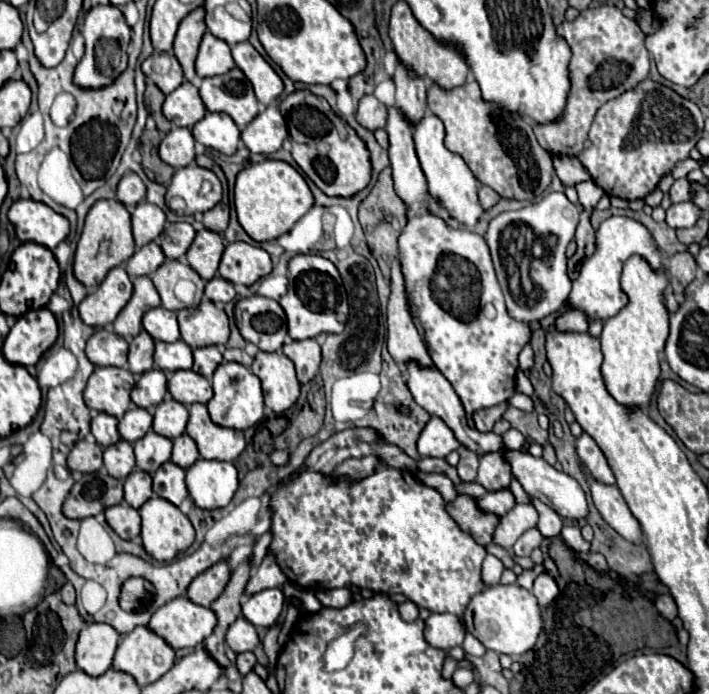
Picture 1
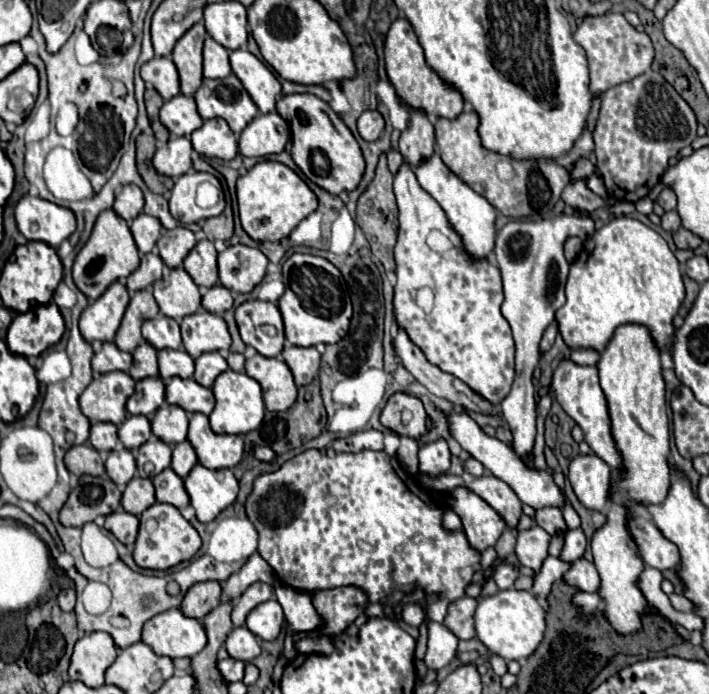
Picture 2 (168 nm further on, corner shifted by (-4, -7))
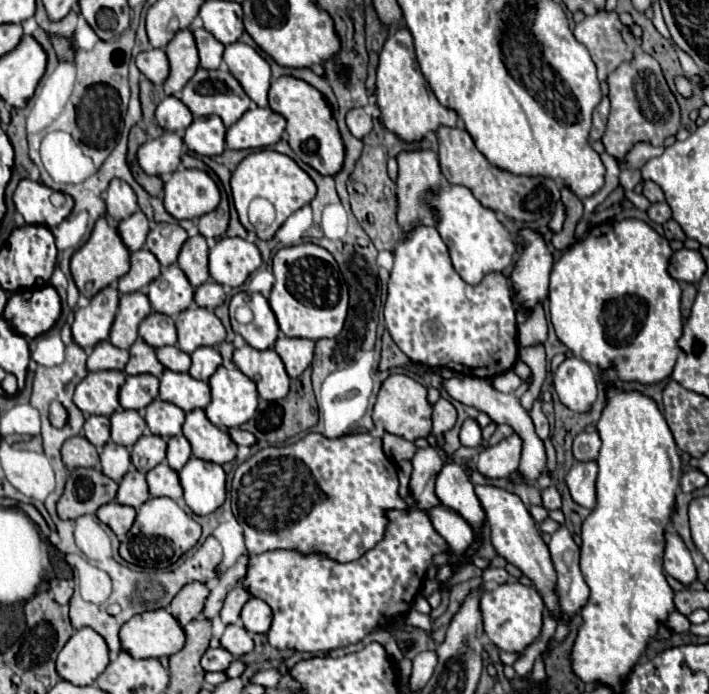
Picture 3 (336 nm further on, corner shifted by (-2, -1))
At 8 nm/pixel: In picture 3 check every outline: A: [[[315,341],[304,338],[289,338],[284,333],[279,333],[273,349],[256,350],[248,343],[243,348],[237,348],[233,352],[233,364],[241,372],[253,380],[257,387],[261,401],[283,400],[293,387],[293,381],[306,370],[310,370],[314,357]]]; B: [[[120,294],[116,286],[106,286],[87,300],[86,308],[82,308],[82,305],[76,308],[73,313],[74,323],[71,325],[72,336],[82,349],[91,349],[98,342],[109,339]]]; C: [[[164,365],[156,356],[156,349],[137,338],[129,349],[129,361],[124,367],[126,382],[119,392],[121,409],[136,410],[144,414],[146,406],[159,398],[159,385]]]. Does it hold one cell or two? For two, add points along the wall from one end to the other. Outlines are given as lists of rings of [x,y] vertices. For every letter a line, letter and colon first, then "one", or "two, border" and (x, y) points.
A: two, border (274, 349), (281, 359), (287, 375), (293, 380)
B: one
C: two, border (127, 375), (152, 373), (159, 379)

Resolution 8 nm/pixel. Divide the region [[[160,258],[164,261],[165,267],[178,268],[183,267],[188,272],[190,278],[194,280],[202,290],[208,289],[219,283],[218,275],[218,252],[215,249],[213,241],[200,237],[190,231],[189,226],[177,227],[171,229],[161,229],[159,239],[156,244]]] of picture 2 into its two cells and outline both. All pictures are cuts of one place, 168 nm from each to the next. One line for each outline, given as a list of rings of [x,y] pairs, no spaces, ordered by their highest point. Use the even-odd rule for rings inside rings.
[[[189,226],[161,229],[156,244],[165,267],[183,267],[183,260],[198,241],[198,236],[190,231]]]
[[[200,237],[183,260],[184,270],[202,290],[219,283],[216,251],[213,241]]]

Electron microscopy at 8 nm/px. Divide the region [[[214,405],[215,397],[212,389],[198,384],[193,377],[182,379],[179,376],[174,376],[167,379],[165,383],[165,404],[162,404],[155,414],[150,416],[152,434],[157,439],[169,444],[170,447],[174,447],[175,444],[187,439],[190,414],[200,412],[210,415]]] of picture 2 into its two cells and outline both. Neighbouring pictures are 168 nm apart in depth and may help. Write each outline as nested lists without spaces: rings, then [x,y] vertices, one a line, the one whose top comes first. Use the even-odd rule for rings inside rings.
[[[174,376],[166,380],[165,403],[180,406],[189,414],[200,412],[210,415],[215,397],[211,388],[198,384],[193,377],[182,379]]]
[[[162,404],[151,419],[153,436],[174,447],[187,439],[190,414],[180,406]]]

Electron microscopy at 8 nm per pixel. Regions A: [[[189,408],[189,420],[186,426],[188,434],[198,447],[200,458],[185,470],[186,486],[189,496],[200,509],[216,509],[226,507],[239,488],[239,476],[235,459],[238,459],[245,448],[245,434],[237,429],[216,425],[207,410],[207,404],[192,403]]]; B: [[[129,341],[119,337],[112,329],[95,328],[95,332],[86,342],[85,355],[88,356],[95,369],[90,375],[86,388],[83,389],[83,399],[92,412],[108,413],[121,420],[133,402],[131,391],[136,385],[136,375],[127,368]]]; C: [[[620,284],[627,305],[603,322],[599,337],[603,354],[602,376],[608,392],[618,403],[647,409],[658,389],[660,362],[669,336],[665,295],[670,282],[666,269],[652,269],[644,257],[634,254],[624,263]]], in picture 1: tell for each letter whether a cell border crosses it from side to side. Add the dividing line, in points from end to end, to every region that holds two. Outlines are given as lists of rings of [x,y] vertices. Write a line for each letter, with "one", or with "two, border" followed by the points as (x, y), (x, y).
A: two, border (200, 458), (217, 459), (233, 462)
B: two, border (95, 366), (113, 365), (126, 368)
C: one

